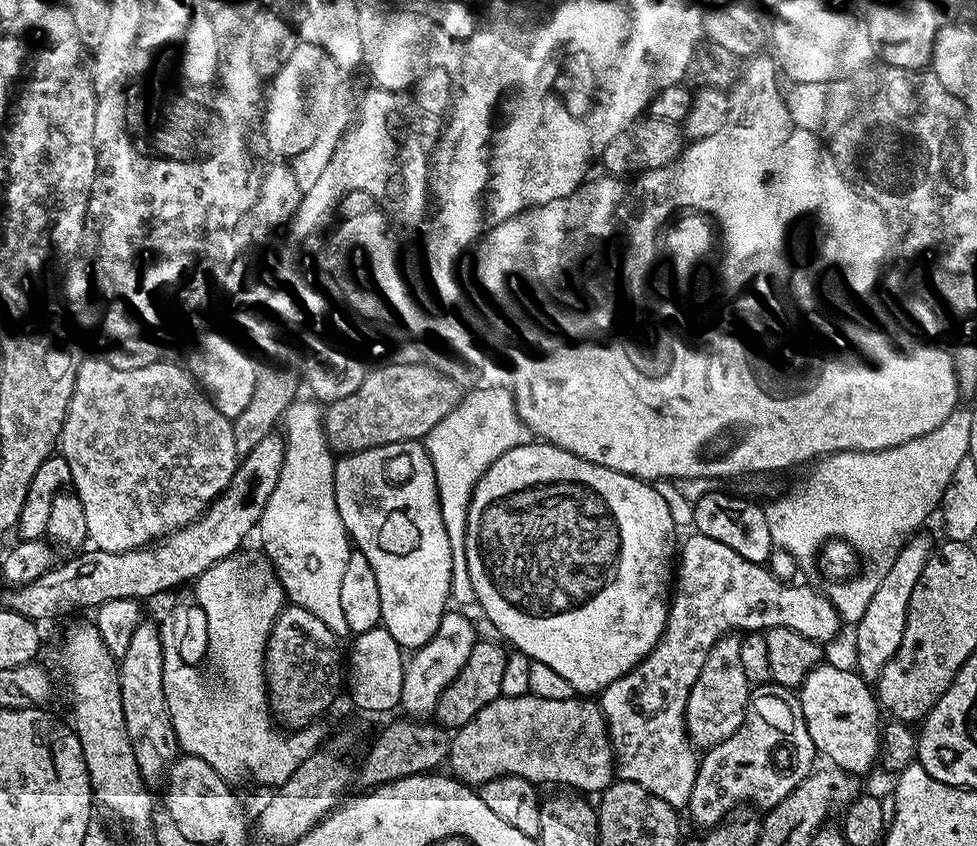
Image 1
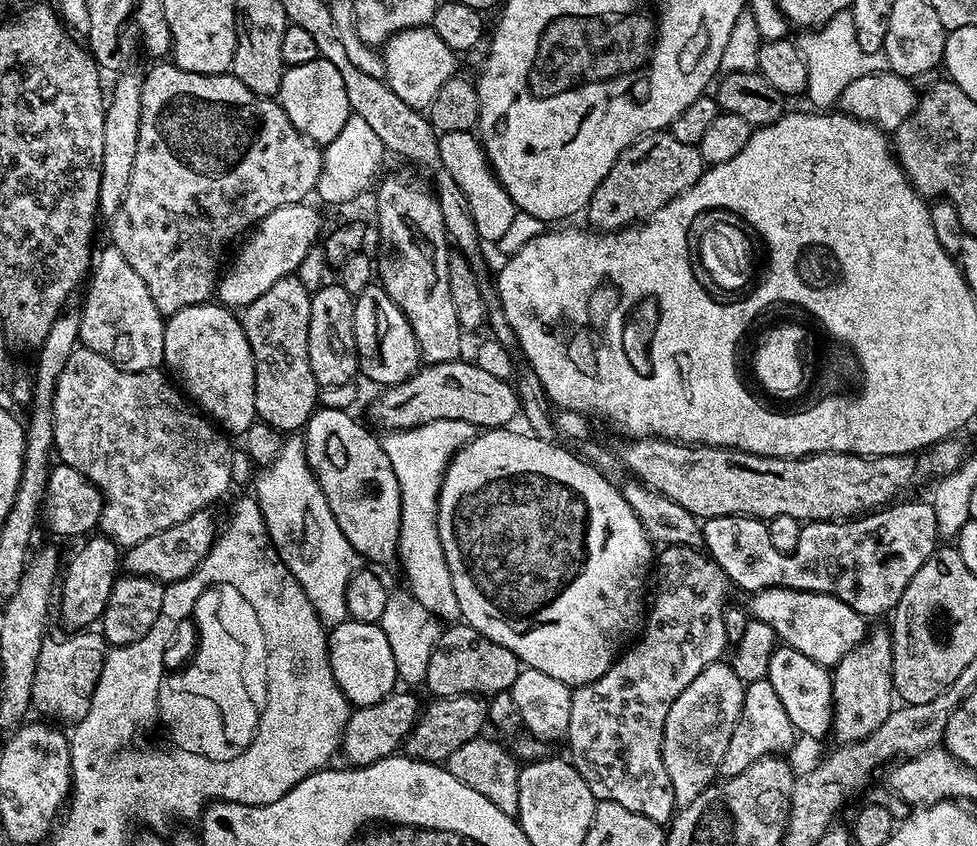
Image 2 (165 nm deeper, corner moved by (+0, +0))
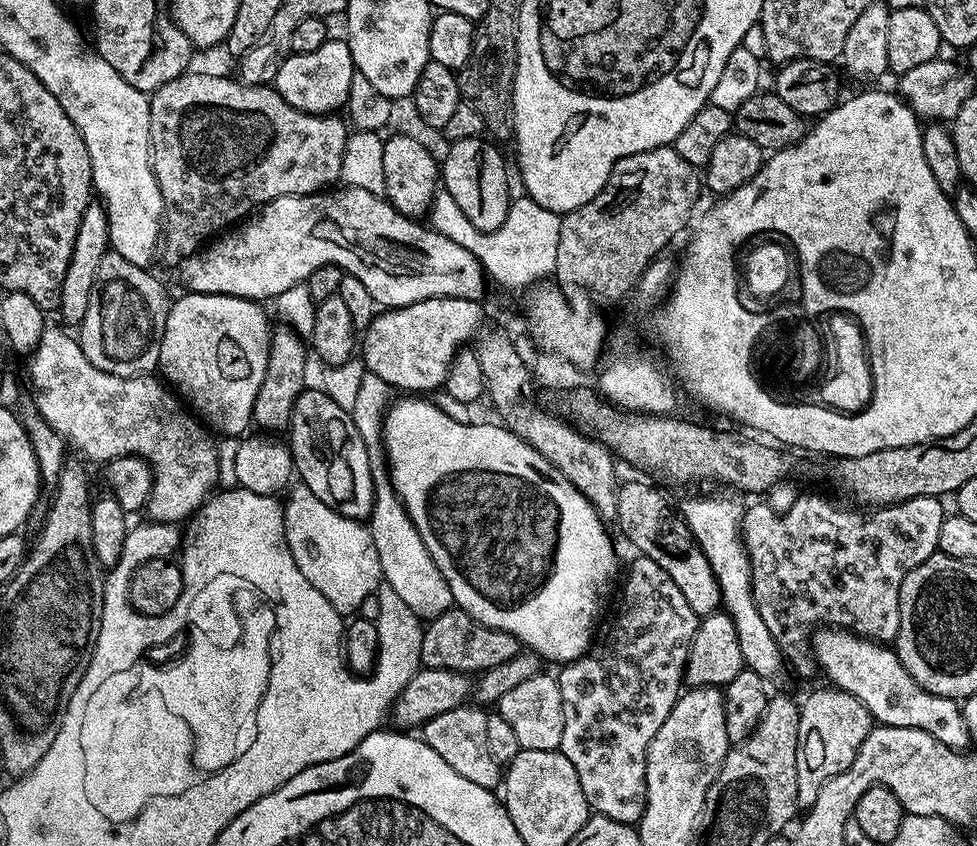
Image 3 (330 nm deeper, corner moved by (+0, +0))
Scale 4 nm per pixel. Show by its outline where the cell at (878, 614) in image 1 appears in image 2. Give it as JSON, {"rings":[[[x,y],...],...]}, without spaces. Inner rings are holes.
{"rings":[[[887,627],[867,633],[863,642],[854,646],[831,669],[832,673],[832,730],[837,741],[851,742],[866,738],[894,707],[892,690],[892,633]]]}

